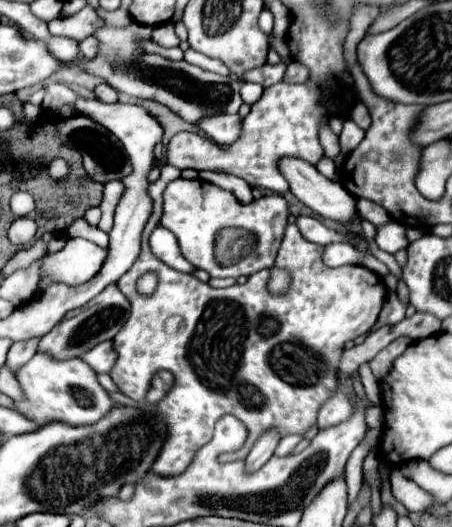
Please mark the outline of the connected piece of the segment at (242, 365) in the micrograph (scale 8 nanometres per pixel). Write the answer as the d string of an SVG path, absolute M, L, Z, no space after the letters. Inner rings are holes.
M162 166L160 178L150 186L150 196L154 200L154 212L144 228L142 238L142 252L140 258L134 262L134 268L130 268L120 280L118 288L132 304L132 314L126 322L126 326L112 338L114 350L118 354L116 366L112 366L112 378L116 388L129 398L142 400L150 386L152 376L160 370L168 370L174 374L176 382L168 396L158 402L156 410L160 416L164 416L168 426L168 440L164 442L162 452L158 454L152 470L156 474L172 476L182 474L188 468L188 462L196 456L196 450L212 440L214 424L226 416L232 414L238 420L242 420L248 428L248 440L242 450L232 454L218 456L218 462L234 462L244 460L248 452L252 450L256 438L268 430L280 430L280 436L288 434L304 434L312 426L316 426L318 410L320 406L330 400L336 394L338 388L338 366L344 352L344 344L348 340L356 340L358 336L366 334L386 300L386 286L378 274L374 274L368 268L362 266L342 266L342 268L328 268L322 262L324 246L312 244L306 238L302 238L296 224L288 224L284 230L282 246L276 256L276 266L286 268L292 274L290 290L284 296L270 296L266 290L266 282L270 272L260 270L248 278L246 284L234 284L230 288L216 290L208 286L206 282L196 280L190 274L172 270L164 262L160 262L148 246L148 238L152 230L160 224L162 216L162 192L168 186L168 182L176 180L180 176L180 170L176 166ZM144 272L158 272L158 288L152 296L144 298L136 292L136 280ZM238 308L244 314L244 322L248 326L246 338L242 342L242 352L238 354L238 362L232 362L232 322L238 322Z

